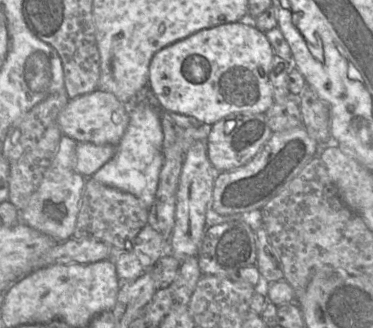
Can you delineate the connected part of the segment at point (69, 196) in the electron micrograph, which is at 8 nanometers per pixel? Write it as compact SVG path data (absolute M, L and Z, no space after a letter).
M62 135L57 152L45 171L43 178L32 194L26 208L20 212L20 221L61 243L72 238L80 202L85 188L86 177L75 169L77 142Z

